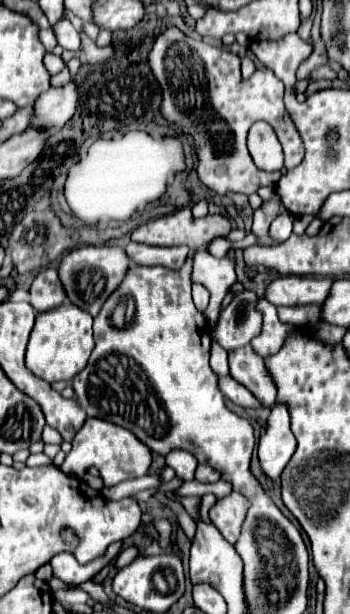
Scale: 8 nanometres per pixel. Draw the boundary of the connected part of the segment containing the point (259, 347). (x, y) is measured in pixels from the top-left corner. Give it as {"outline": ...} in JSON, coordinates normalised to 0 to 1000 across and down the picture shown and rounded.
{"outline":[[[760,485],[737,489],[737,505],[749,505],[754,511],[754,528],[749,528],[749,544],[720,554],[720,567],[737,580],[760,583],[806,567],[806,560],[823,550],[823,541],[840,537],[840,528],[806,524],[789,511],[789,498],[771,495]]]}

